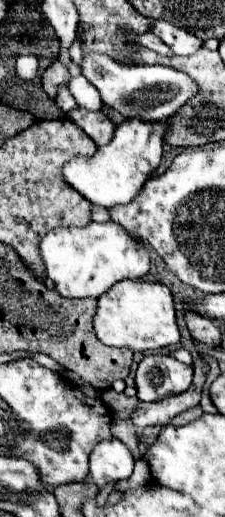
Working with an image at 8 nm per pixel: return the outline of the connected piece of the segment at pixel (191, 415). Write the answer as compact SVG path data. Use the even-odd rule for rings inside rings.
M198 405L192 409L189 409L188 411L179 414L169 424L174 426L182 426L185 425L186 423L189 423L190 421L194 421L200 418L203 413L204 413L203 410Z

